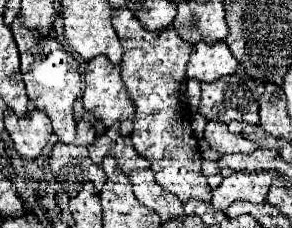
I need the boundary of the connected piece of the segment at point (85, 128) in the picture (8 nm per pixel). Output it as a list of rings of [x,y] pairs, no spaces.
[[[78,122],[76,128],[76,138],[70,144],[58,142],[52,150],[52,168],[60,168],[64,174],[62,178],[62,188],[68,192],[68,196],[76,196],[78,188],[86,182],[94,182],[94,166],[86,166],[86,148],[82,148],[84,134],[88,140],[94,142],[94,128],[88,122]]]

